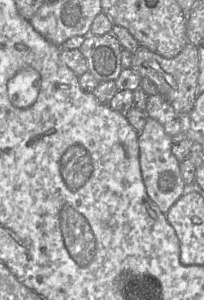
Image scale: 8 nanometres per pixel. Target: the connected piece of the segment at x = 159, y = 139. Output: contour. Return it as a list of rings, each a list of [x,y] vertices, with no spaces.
[[[149,116],[138,136],[139,164],[145,189],[152,202],[164,214],[184,194],[186,186],[180,172],[180,162],[171,150],[171,138],[158,121]]]

